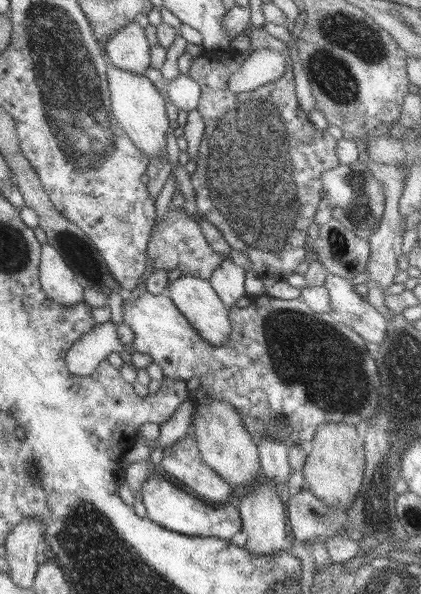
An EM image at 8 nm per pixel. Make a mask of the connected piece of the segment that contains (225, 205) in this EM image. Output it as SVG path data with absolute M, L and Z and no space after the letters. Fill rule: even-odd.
M262 26L251 27L248 36L250 45L244 51L208 50L190 62L187 75L200 89L196 110L204 123L204 133L195 155L196 168L189 178L200 217L216 227L230 250L242 251L248 257L252 263L252 272L259 280L272 277L285 281L293 275L298 263L310 259L304 249L304 241L314 212L322 206L320 173L337 165L336 139L325 130L316 130L298 105L294 96L288 45L270 36ZM258 49L270 49L282 55L286 63L282 76L272 84L262 85L250 92L232 93L227 85L229 76L252 51Z

